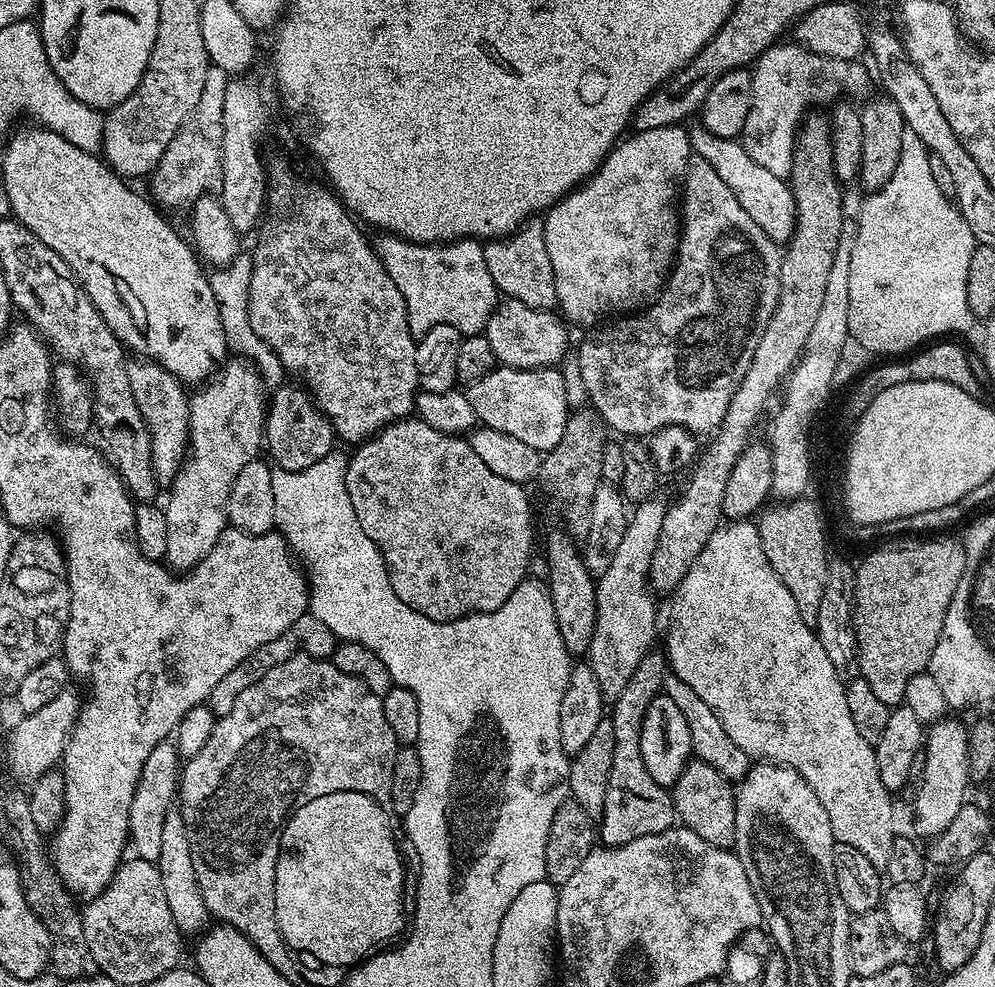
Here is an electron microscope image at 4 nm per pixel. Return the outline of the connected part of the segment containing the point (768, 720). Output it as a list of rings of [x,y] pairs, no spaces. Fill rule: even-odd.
[[[732,518],[721,523],[720,527],[714,530],[714,534],[710,534],[710,542],[706,542],[702,554],[698,554],[698,558],[682,578],[682,582],[676,588],[671,600],[672,621],[668,624],[668,648],[666,647],[666,660],[670,665],[671,675],[682,678],[682,682],[686,682],[686,686],[690,686],[690,690],[694,690],[694,694],[698,694],[698,698],[702,698],[702,702],[706,702],[706,706],[710,706],[710,710],[714,710],[714,714],[722,722],[726,734],[730,734],[734,746],[741,748],[749,758],[755,758],[760,762],[782,764],[785,768],[794,769],[812,787],[814,794],[818,796],[818,802],[822,802],[822,806],[830,818],[832,835],[841,845],[861,852],[877,870],[887,869],[894,839],[894,831],[892,832],[893,793],[889,792],[878,774],[878,758],[873,741],[871,739],[868,741],[860,733],[863,732],[861,725],[857,724],[856,719],[852,716],[852,707],[845,681],[840,681],[841,673],[830,662],[820,637],[816,635],[810,624],[808,628],[807,622],[800,617],[802,609],[796,603],[795,596],[790,590],[786,590],[786,586],[770,566],[759,527],[748,518]]]

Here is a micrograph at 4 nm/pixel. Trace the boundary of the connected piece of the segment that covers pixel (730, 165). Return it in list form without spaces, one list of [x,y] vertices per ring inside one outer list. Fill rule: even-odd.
[[[702,126],[695,127],[688,128],[688,141],[692,143],[693,153],[708,160],[710,166],[714,166],[714,170],[718,170],[718,178],[722,178],[722,182],[726,182],[726,186],[730,186],[734,198],[738,198],[738,202],[742,202],[746,214],[750,214],[750,218],[754,218],[754,222],[758,222],[758,226],[762,226],[766,235],[773,238],[791,237],[796,224],[796,203],[792,197],[789,181],[783,176],[770,174],[770,170],[766,170],[766,166],[758,166],[758,162],[754,162],[754,158],[750,158],[750,154],[744,149],[744,145],[739,139],[718,138]]]

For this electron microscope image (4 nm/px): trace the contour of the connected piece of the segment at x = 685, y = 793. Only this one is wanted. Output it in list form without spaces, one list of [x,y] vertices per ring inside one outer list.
[[[693,759],[676,779],[670,795],[683,827],[694,830],[698,838],[719,848],[731,849],[736,843],[736,794],[725,776],[704,760]]]

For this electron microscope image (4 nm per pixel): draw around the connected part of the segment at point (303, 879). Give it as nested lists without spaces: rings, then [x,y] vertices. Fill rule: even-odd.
[[[314,798],[298,811],[287,833],[280,837],[274,882],[278,930],[282,930],[282,938],[293,953],[305,952],[320,964],[347,969],[373,955],[379,944],[394,939],[400,927],[405,927],[404,864],[400,861],[397,833],[388,836],[391,831],[393,827],[383,803],[372,812],[372,824],[364,824],[364,828],[344,828],[344,824],[336,828],[336,824],[328,824],[324,798]]]

